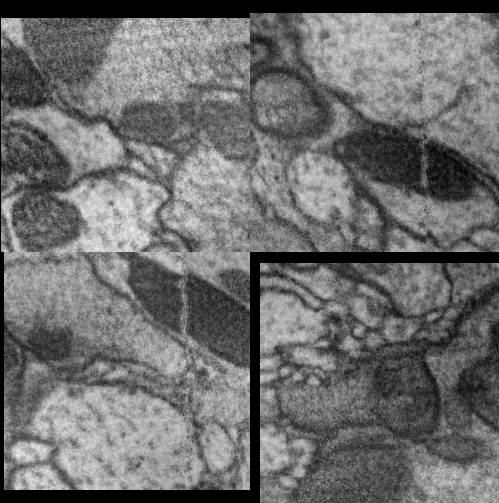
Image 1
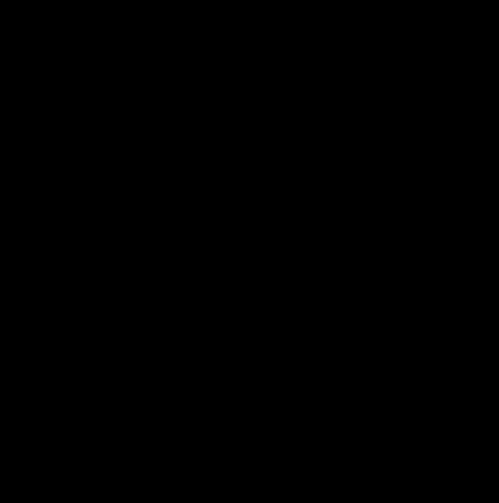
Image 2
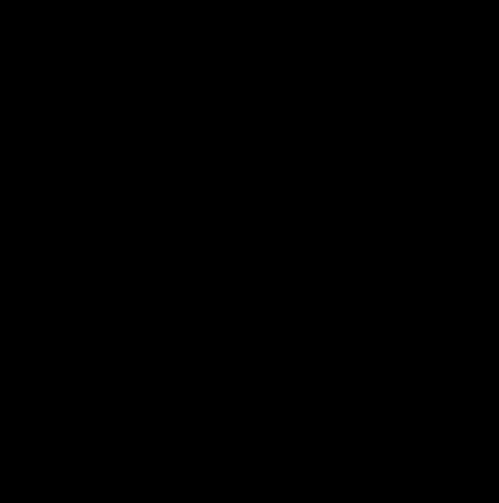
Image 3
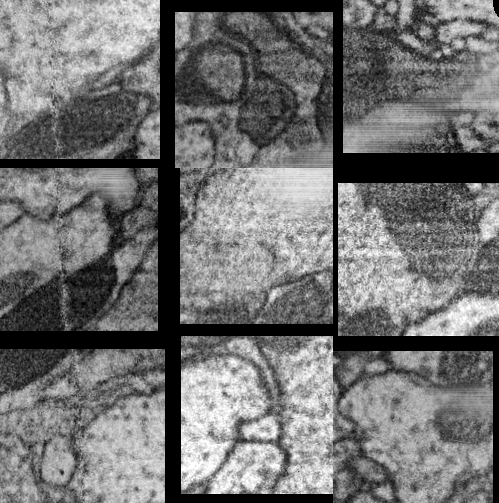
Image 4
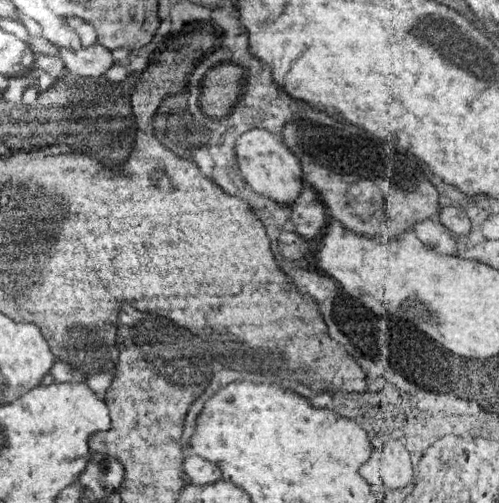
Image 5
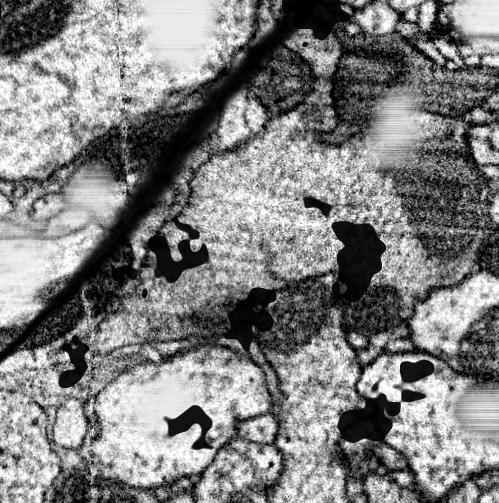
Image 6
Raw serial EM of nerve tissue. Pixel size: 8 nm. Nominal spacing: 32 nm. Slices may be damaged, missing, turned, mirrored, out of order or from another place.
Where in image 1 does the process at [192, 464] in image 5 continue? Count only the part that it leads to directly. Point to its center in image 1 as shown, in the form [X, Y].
[25, 452]

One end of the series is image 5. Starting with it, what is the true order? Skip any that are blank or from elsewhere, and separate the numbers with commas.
5, 6, 4, 1

